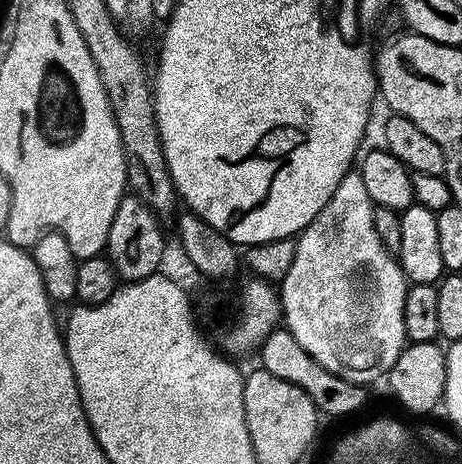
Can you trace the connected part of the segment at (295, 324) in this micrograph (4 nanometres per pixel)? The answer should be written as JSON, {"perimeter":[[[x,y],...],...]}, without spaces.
{"perimeter":[[[352,168],[340,180],[340,188],[332,192],[332,200],[297,235],[296,256],[288,276],[280,283],[282,317],[285,329],[328,372],[349,382],[371,384],[378,377],[389,375],[390,369],[408,345],[406,336],[406,291],[408,279],[397,257],[387,250],[374,227],[374,201],[368,196],[364,176]]]}

